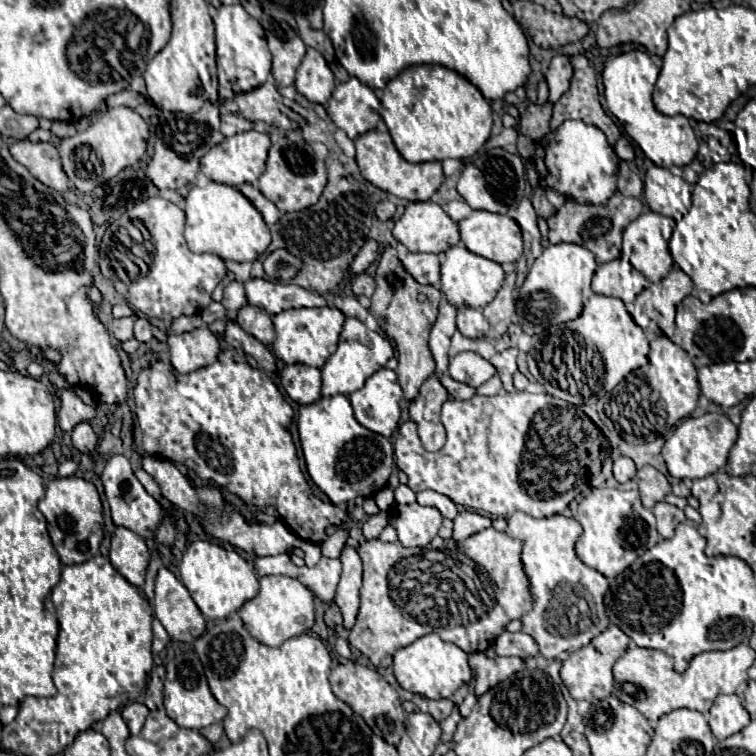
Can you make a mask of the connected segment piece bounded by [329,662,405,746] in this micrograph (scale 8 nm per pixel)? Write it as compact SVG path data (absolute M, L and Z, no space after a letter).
M343 662L331 670L329 684L333 694L343 702L347 702L357 714L361 714L375 734L383 736L383 740L387 740L389 744L395 744L395 746L399 744L403 734L405 710L401 706L397 690L377 670L363 666L359 662Z

